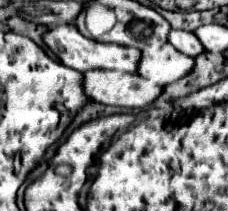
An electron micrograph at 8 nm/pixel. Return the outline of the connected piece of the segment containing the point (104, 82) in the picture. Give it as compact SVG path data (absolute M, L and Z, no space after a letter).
M86 71L82 73L82 87L96 103L130 109L148 107L162 91L162 87L148 83L144 77L122 71Z

